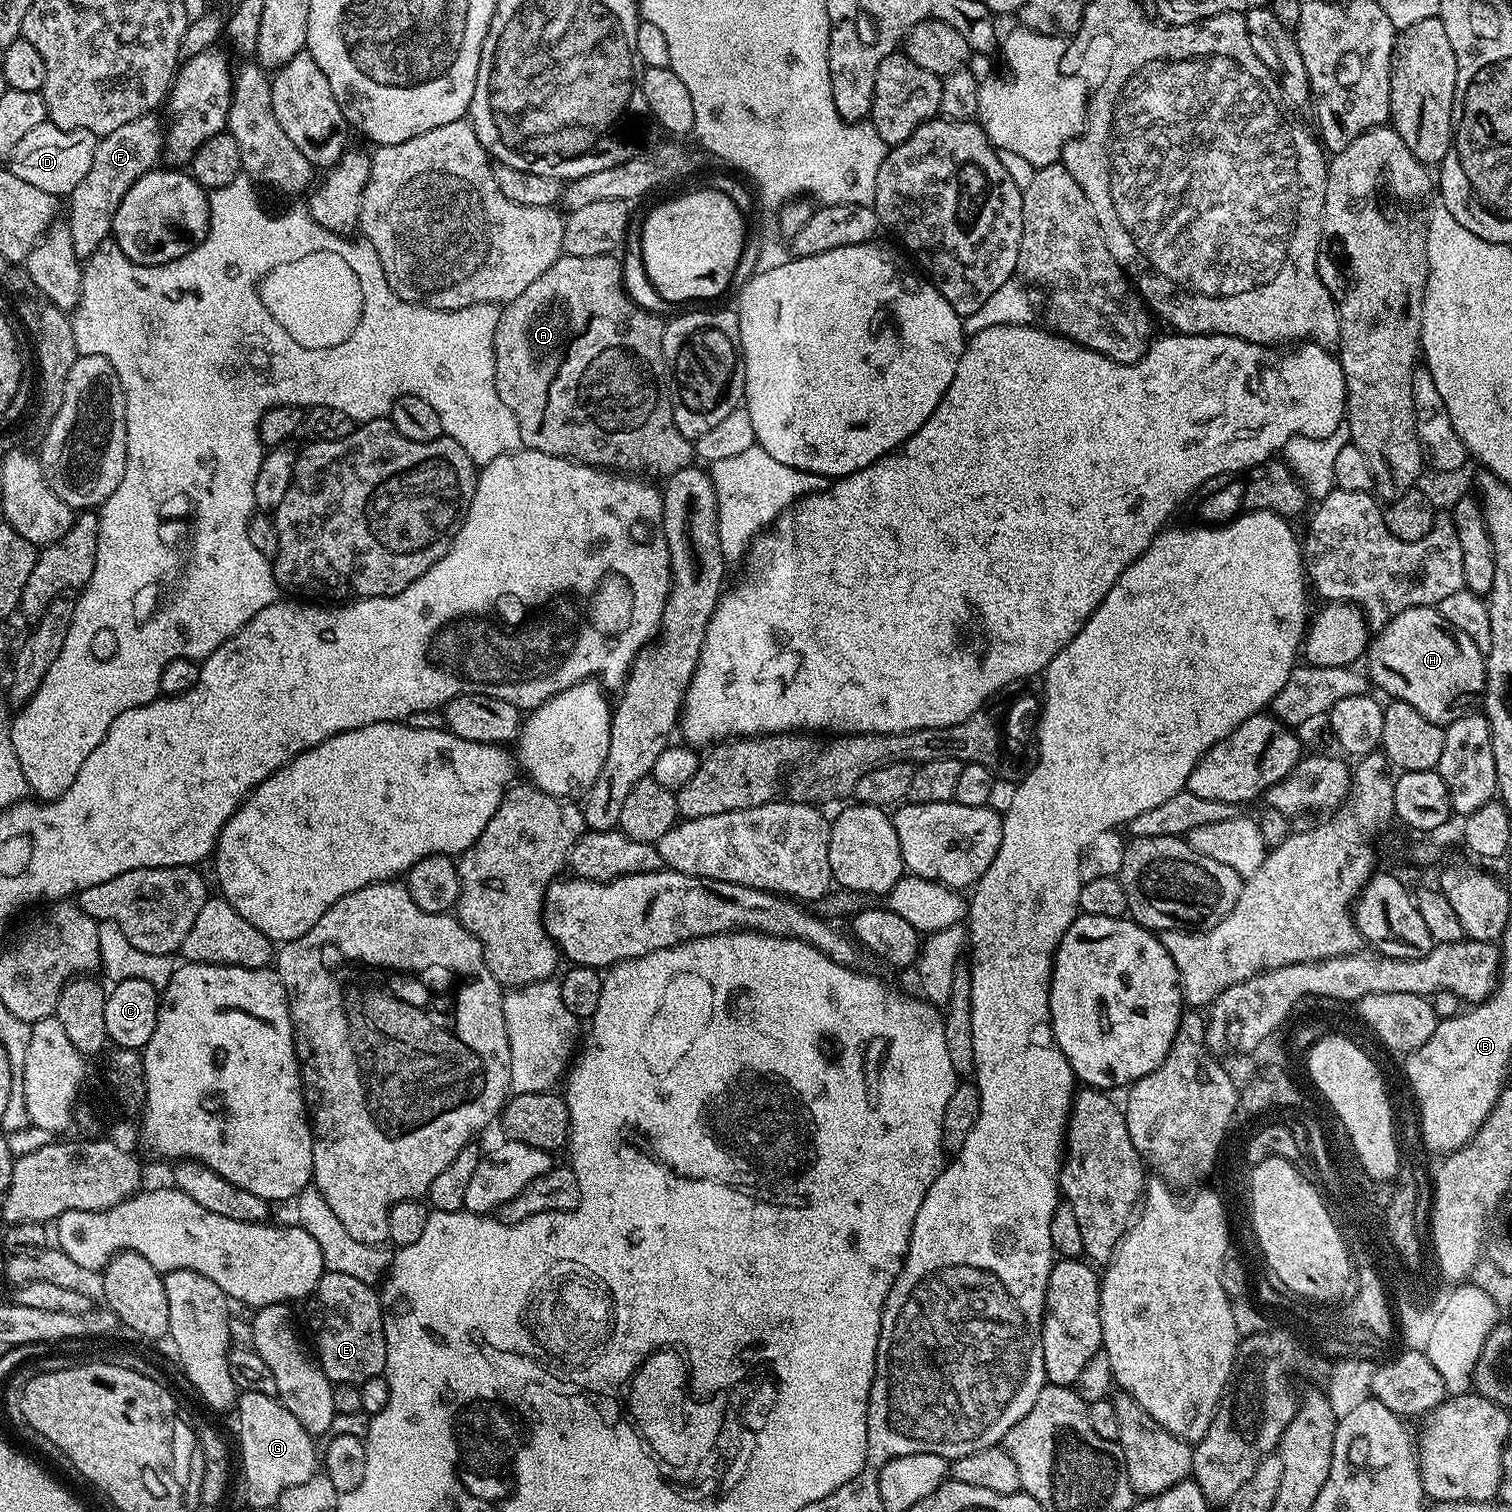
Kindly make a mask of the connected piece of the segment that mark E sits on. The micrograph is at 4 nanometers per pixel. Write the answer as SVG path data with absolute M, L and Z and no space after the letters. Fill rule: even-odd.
M325 1271L308 1297L306 1307L312 1340L316 1343L315 1355L320 1369L333 1385L359 1386L383 1373L386 1366L384 1306L381 1293L373 1285L360 1282L349 1274Z

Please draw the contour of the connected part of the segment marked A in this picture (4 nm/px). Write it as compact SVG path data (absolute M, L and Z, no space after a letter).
M561 255L538 278L530 282L518 298L503 305L498 326L494 330L494 354L496 355L496 389L498 398L510 406L510 414L518 418L518 430L520 431L520 442L525 449L534 452L545 452L551 456L566 456L581 464L590 464L594 468L615 470L620 474L639 474L644 478L667 478L678 474L678 470L689 467L694 460L694 444L689 437L684 436L674 422L672 413L673 393L670 391L670 368L664 359L664 337L663 319L659 320L652 312L639 308L634 301L628 297L624 289L624 272L616 261L615 255L606 256L565 256Z

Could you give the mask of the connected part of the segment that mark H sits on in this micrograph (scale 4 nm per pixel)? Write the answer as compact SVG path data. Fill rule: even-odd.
M1435 607L1411 608L1393 616L1387 626L1371 637L1366 653L1367 660L1366 675L1375 687L1377 684L1385 692L1385 697L1414 706L1414 710L1418 710L1422 718L1430 718L1430 722L1441 726L1467 716L1481 703L1484 683L1488 677L1485 653L1480 652L1474 642L1470 642L1468 635L1457 636L1452 625L1441 618Z

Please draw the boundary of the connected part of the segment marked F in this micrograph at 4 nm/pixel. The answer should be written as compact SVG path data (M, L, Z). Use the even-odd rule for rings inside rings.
M149 114L134 122L126 122L126 126L118 126L118 130L97 139L94 162L90 162L90 170L86 170L86 178L82 178L82 182L78 182L78 186L74 186L72 195L66 200L66 204L68 204L66 223L70 230L70 238L74 238L76 256L81 258L91 256L94 250L98 250L101 244L109 239L114 210L118 210L118 202L122 202L126 190L130 190L130 186L134 186L134 182L138 178L142 178L149 170L157 167L156 158L162 154L165 133L162 131L162 124L159 124L155 120L156 118L155 115Z

